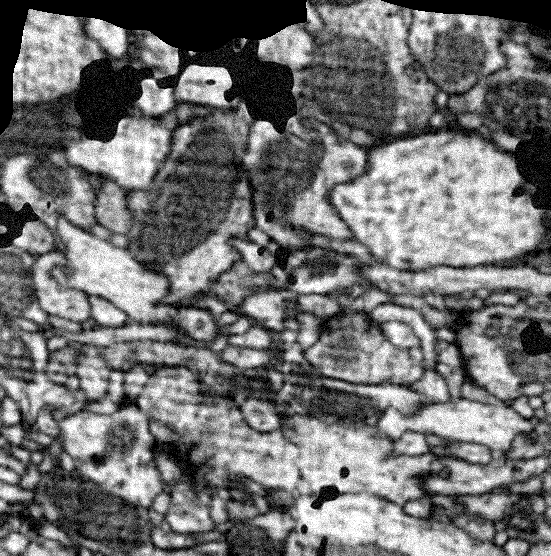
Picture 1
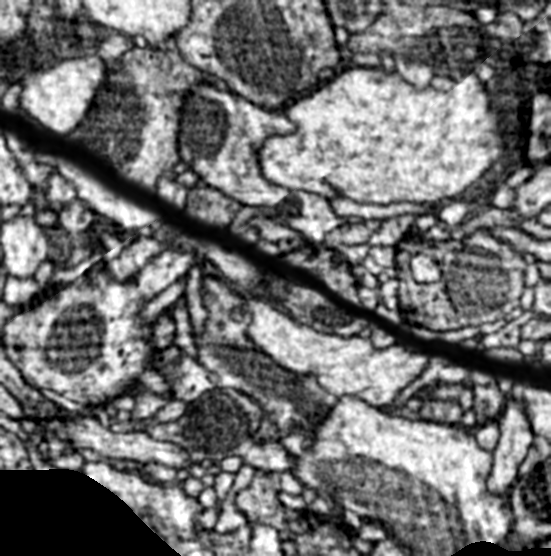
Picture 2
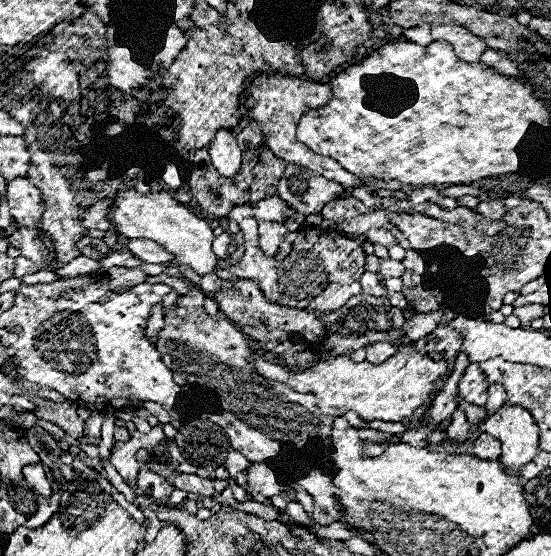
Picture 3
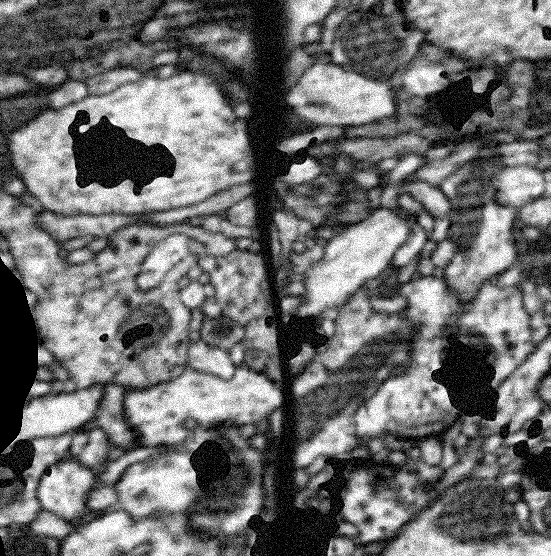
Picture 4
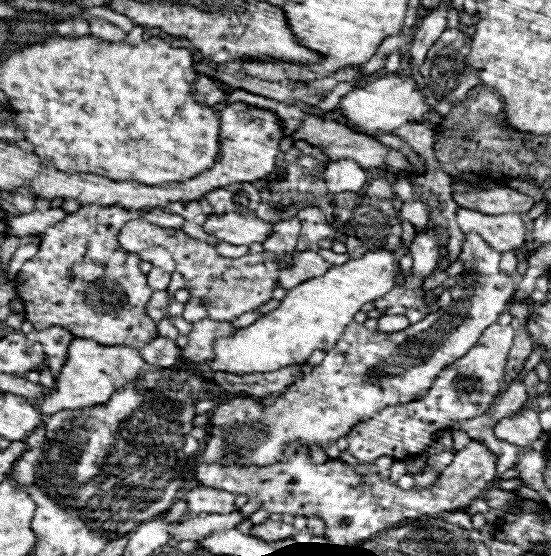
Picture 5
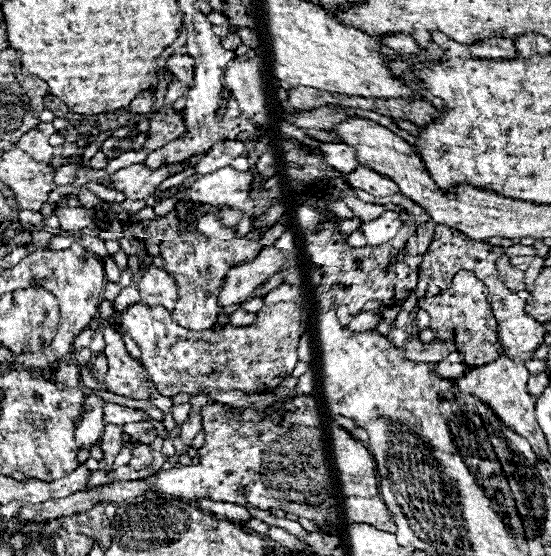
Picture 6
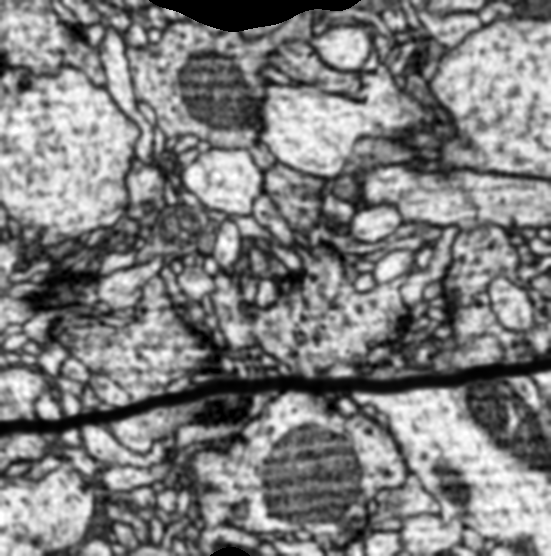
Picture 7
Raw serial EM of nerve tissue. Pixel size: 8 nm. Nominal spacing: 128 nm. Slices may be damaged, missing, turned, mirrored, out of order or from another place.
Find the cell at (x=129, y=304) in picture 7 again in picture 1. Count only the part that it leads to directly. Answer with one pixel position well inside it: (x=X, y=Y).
(x=72, y=305)

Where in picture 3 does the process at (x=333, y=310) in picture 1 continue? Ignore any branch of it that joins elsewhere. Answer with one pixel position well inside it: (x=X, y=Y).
(x=271, y=237)

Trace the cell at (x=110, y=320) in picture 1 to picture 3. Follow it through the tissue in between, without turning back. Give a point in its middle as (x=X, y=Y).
(x=96, y=217)

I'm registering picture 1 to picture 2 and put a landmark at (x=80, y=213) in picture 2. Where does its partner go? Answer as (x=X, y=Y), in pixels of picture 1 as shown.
(x=140, y=329)

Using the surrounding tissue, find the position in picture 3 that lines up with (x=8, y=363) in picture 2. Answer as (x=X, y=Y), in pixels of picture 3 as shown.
(x=5, y=355)

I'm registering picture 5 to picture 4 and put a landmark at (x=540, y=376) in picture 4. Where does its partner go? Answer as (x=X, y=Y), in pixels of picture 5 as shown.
(x=534, y=416)

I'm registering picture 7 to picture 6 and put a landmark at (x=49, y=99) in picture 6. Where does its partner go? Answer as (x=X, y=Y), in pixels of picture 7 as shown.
(x=14, y=231)

